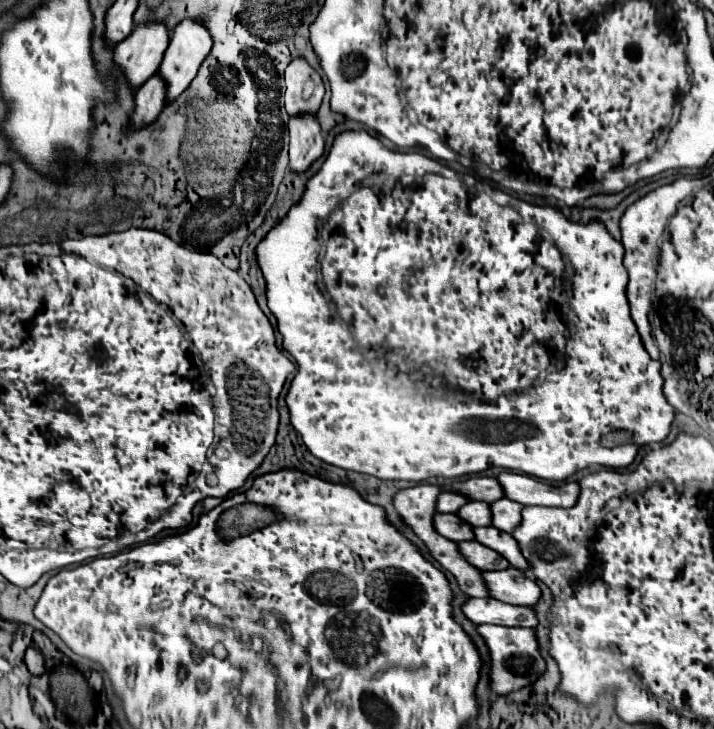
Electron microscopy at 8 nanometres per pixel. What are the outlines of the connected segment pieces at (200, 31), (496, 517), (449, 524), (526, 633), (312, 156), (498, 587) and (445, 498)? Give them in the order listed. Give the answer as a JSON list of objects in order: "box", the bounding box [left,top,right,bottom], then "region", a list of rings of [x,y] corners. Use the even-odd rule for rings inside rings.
[{"box":[159,18,211,102],"region":[[[185,18],[177,24],[159,68],[159,72],[163,72],[163,80],[167,80],[167,88],[171,88],[171,92],[167,92],[167,102],[189,86],[211,48],[211,34],[197,18]]]},{"box":[491,498,523,532],"region":[[[503,498],[491,504],[491,512],[493,512],[493,526],[503,532],[513,532],[523,520],[521,518],[523,504],[517,504],[509,498]]]},{"box":[435,514,473,542],"region":[[[455,514],[435,516],[435,526],[439,528],[439,532],[443,532],[447,538],[453,538],[455,542],[471,540],[471,536],[473,536],[473,528]]]},{"box":[477,624,547,694],"region":[[[483,624],[477,632],[485,638],[491,652],[491,688],[495,694],[509,694],[533,684],[547,668],[545,658],[541,654],[541,646],[535,634],[535,628],[509,628],[509,626],[493,626]]]},{"box":[289,114,325,172],"region":[[[301,114],[289,118],[289,166],[293,172],[303,172],[325,150],[325,140],[317,116]]]},{"box":[483,568,541,606],"region":[[[517,568],[483,572],[483,578],[491,588],[491,598],[509,604],[523,604],[523,606],[533,606],[541,598],[541,590],[537,582]]]},{"box":[439,490,469,512],"region":[[[445,490],[439,496],[439,512],[457,512],[461,506],[465,506],[469,502],[469,498],[461,492],[451,492]]]}]

